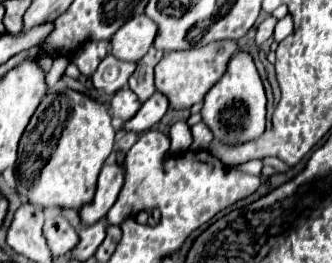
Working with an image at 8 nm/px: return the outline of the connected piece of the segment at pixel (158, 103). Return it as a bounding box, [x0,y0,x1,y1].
[122,91,168,133]

